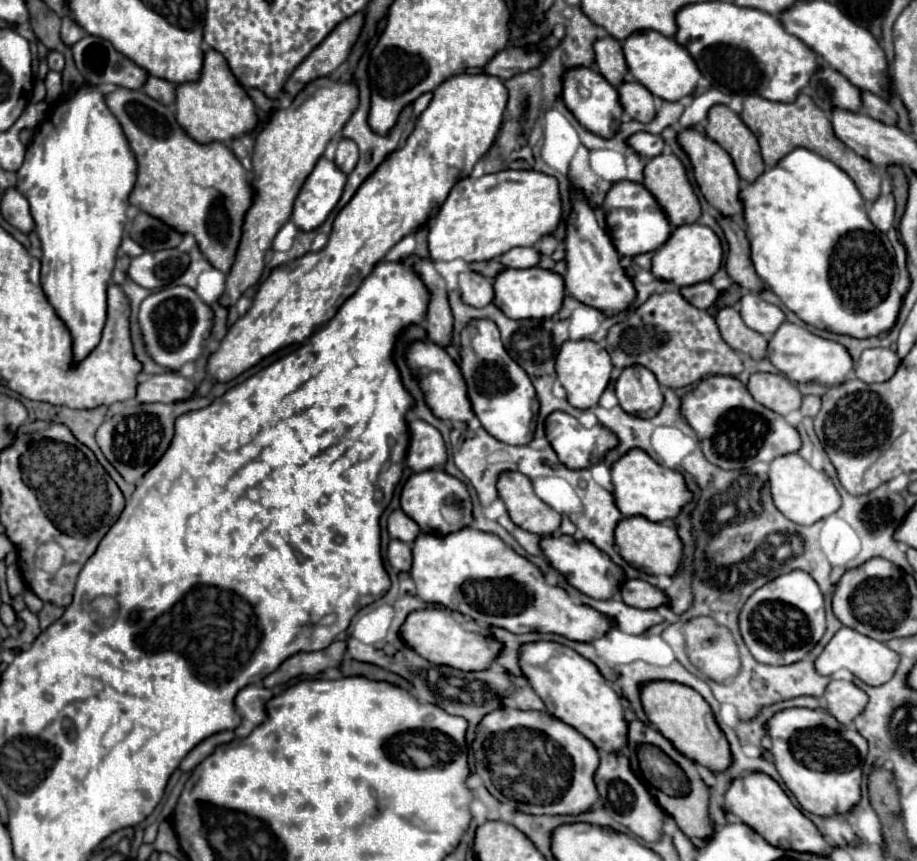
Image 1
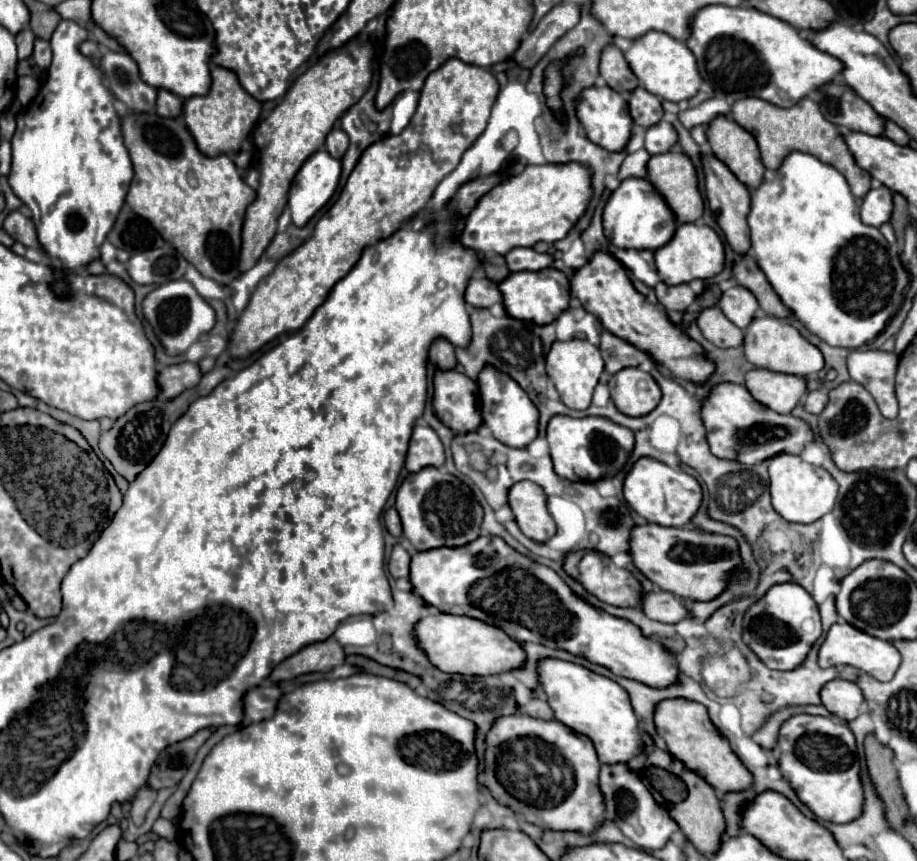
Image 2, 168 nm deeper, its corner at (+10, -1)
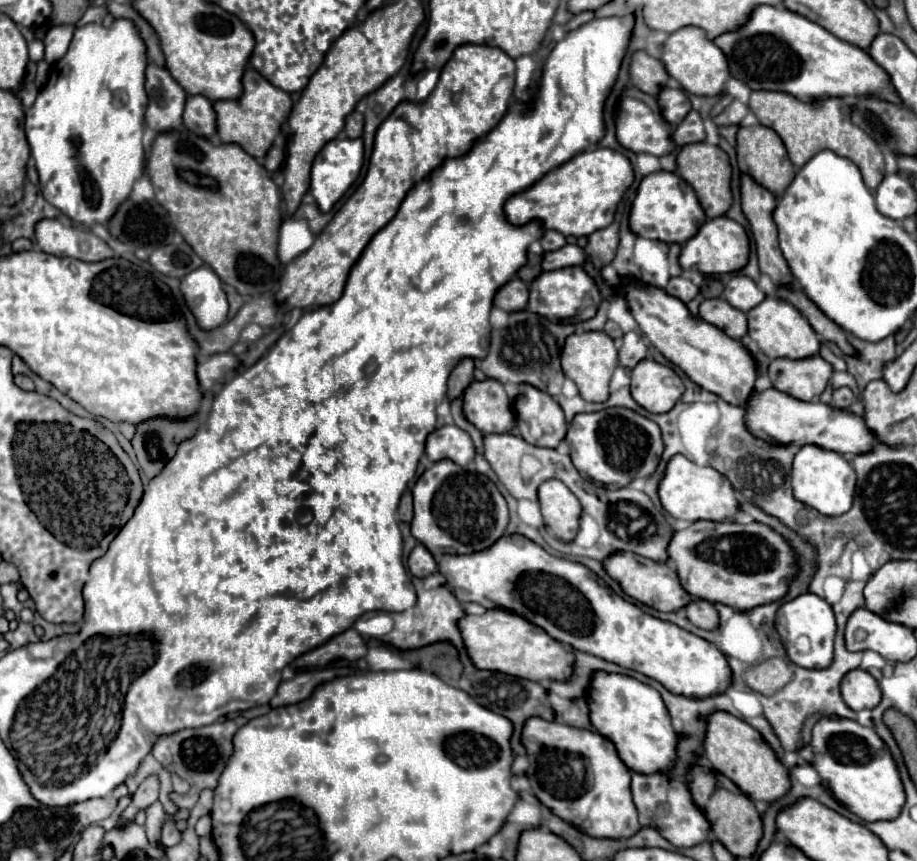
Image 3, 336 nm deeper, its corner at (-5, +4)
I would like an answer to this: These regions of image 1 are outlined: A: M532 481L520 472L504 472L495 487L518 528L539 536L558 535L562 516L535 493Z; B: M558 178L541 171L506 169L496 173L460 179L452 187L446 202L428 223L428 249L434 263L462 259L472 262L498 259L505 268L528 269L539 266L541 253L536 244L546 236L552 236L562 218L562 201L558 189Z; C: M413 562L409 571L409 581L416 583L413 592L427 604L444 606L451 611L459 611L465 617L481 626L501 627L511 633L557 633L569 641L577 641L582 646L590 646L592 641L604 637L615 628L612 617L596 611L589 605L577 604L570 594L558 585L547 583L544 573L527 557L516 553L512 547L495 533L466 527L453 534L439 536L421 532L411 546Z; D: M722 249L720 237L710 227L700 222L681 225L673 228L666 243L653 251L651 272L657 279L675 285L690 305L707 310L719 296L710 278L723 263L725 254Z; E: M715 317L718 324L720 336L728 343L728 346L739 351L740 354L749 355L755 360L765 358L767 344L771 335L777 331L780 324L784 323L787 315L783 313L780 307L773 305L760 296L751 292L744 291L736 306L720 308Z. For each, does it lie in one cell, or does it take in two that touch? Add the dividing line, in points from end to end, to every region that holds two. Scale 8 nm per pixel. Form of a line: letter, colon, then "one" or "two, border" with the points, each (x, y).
A: one
B: two, border (535, 245), (514, 246), (496, 258)
C: one
D: two, border (709, 280), (693, 284), (677, 288)
E: two, border (737, 306), (741, 319), (748, 326), (768, 338)

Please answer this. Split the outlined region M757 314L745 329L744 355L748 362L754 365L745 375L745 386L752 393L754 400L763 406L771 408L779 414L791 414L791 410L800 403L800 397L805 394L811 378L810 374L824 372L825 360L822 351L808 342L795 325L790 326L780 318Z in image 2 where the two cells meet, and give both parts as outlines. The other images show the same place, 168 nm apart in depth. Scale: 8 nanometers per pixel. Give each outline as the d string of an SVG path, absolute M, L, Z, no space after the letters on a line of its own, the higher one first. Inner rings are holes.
M757 314L745 329L744 338L744 355L748 362L755 368L770 370L781 374L792 374L792 376L800 376L811 378L810 374L818 374L824 372L825 360L822 351L818 347L808 342L795 325L790 326L780 318L775 316L767 316L765 314Z
M755 367L745 375L746 389L754 400L779 414L791 414L791 410L800 403L800 397L809 389L806 382L809 382L807 377Z

